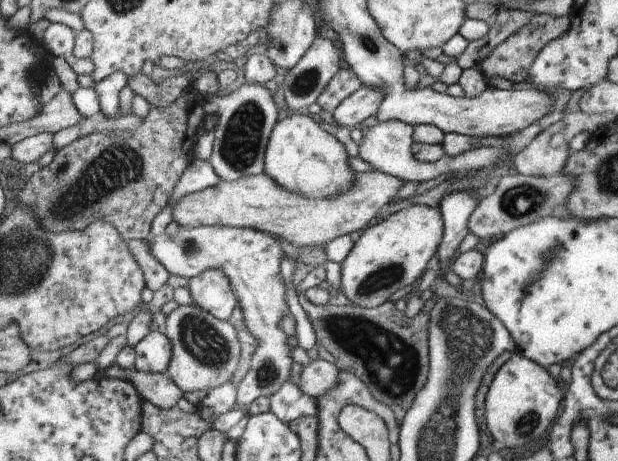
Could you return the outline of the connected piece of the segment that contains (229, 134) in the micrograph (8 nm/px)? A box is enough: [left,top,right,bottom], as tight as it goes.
[206,84,279,182]

